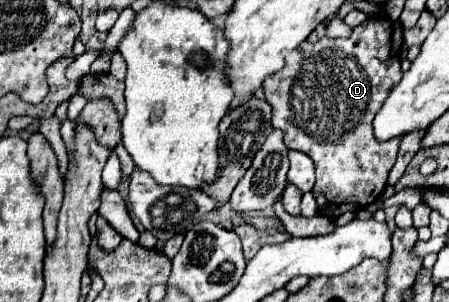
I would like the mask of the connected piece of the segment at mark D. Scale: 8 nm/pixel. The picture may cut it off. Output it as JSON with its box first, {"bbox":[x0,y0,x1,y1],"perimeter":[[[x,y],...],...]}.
{"bbox":[263,18,403,218],"perimeter":[[[369,18],[357,28],[349,38],[321,38],[315,44],[301,42],[285,62],[285,68],[263,84],[265,100],[273,108],[271,124],[273,128],[283,130],[285,146],[289,150],[299,150],[311,156],[317,168],[317,182],[311,194],[317,200],[319,214],[325,218],[339,218],[345,212],[357,212],[367,204],[379,200],[387,174],[397,160],[397,150],[401,140],[391,140],[385,144],[377,144],[373,140],[373,116],[377,108],[381,108],[381,100],[389,94],[389,88],[401,80],[401,60],[399,50],[403,46],[403,26],[395,20],[387,18]]]}

